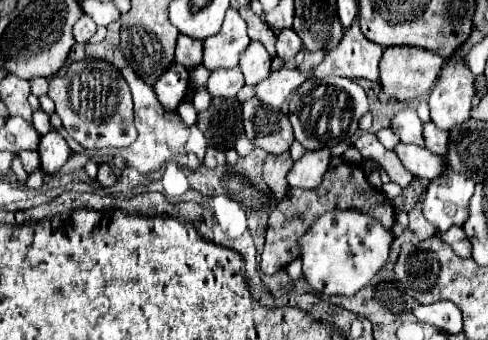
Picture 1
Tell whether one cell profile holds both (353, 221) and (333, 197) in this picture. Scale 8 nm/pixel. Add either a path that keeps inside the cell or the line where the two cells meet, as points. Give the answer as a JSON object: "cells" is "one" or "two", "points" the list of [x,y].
{"cells":"two","points":[[300,258],[300,239],[314,227],[314,223],[319,219],[319,216],[327,212],[344,209],[361,211],[379,220],[387,230],[394,230]]}

